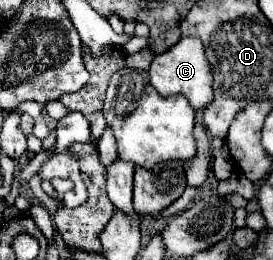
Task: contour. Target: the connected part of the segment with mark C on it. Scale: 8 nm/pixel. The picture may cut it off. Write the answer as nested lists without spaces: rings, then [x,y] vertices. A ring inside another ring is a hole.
[[[182,37],[168,51],[156,55],[148,69],[148,75],[150,75],[150,85],[162,97],[180,93],[188,99],[188,103],[194,109],[204,109],[212,99],[212,75],[208,71],[208,59],[204,55],[204,47],[202,47],[200,39],[196,39],[196,37]]]

